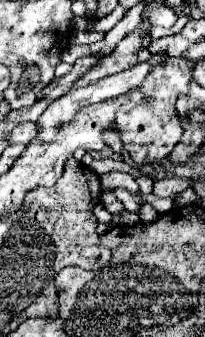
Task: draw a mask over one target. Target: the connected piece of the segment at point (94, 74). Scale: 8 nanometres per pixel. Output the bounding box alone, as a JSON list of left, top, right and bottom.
[74,21,150,89]

